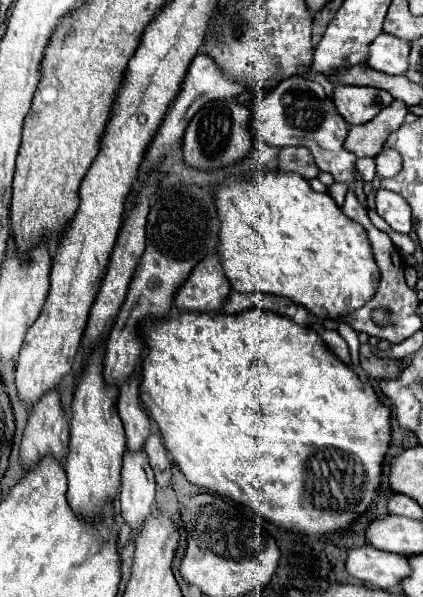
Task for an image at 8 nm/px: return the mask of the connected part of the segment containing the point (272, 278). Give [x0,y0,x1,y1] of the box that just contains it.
[214,171,380,321]

